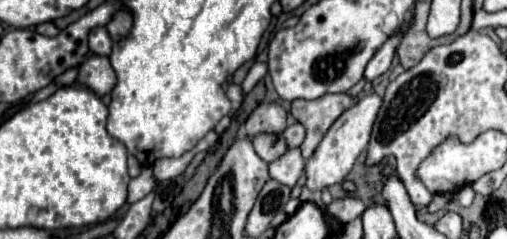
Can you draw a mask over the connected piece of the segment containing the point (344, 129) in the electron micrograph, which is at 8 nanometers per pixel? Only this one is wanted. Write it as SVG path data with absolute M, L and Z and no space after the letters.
M366 94L354 106L346 108L340 114L340 118L330 126L324 140L316 148L314 156L310 160L306 160L306 178L308 178L306 186L308 188L322 190L326 186L340 184L346 178L346 174L352 170L360 152L368 146L370 132L372 132L372 126L374 126L374 120L376 120L380 106L382 106L382 98L378 94Z

